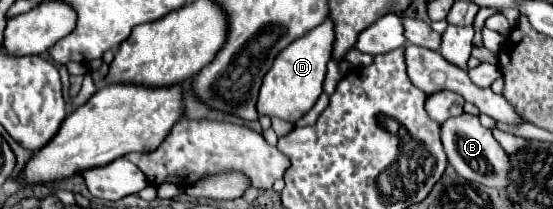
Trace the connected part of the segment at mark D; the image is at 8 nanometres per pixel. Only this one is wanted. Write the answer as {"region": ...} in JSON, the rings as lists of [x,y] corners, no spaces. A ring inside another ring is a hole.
{"region":[[[326,20],[320,26],[312,28],[308,34],[304,34],[302,38],[294,40],[290,46],[286,46],[262,80],[258,96],[258,114],[270,118],[276,116],[290,124],[300,120],[314,106],[316,98],[322,94],[326,64],[332,56],[332,42],[334,42],[332,22]]]}

